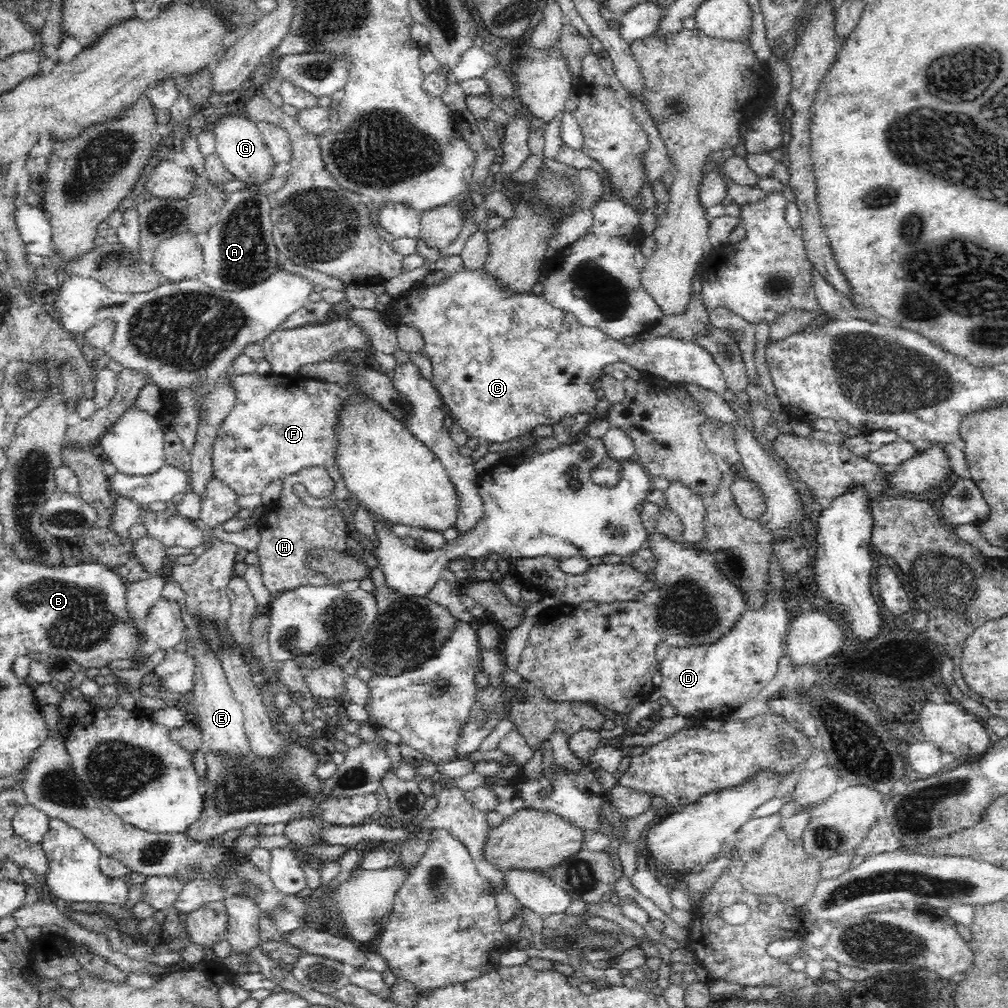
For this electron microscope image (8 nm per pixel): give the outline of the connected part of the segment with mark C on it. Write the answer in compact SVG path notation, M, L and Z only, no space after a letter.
M461 255L440 257L431 269L446 271L448 280L430 288L423 288L420 284L412 287L392 298L384 308L384 314L392 324L400 321L420 327L432 363L432 381L449 410L448 414L469 438L476 438L482 445L518 438L539 425L554 426L566 416L592 413L597 400L589 388L602 369L614 362L627 362L636 370L654 373L669 381L696 382L718 394L726 392L721 368L713 361L712 355L692 341L658 337L626 344L599 328L584 326L572 313L556 308L543 295L528 292L509 296L483 268L463 270L461 266Z

